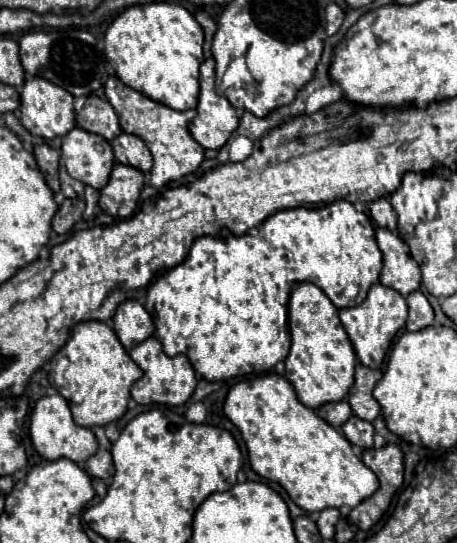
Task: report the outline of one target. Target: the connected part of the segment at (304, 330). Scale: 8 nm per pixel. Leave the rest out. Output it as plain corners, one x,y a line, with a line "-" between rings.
298,283
288,301
288,329
292,349
286,357
286,379
296,389
298,399
310,409
342,401
354,383
356,353
340,323
338,309
322,293
322,289
312,283

